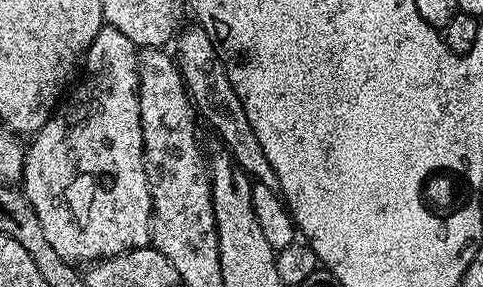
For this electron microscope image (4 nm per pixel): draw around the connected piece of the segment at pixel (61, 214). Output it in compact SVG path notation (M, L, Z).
M106 26L102 28L102 30L100 30L100 32L97 34L97 38L93 38L93 42L89 47L87 47L87 51L82 57L81 72L83 68L83 77L80 78L79 85L77 85L76 88L72 90L71 97L69 97L69 92L69 95L66 97L66 99L64 99L62 103L56 107L55 111L51 113L51 117L49 117L45 122L45 126L41 126L41 130L34 133L34 135L30 137L29 143L25 148L21 192L23 196L26 197L28 203L31 204L33 210L36 212L37 219L39 222L41 222L41 228L45 232L46 241L49 242L50 246L53 246L54 250L57 250L57 254L59 254L63 260L74 266L87 266L96 260L108 260L111 256L120 256L126 252L133 251L134 248L146 248L151 243L151 191L149 190L147 175L144 172L143 166L143 139L141 138L141 114L139 113L139 53L140 49L136 48L133 42L129 42L129 38L125 38L125 34L121 34L119 30L113 30L112 28L108 28Z

